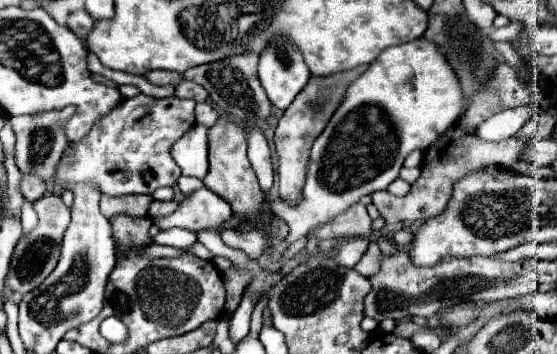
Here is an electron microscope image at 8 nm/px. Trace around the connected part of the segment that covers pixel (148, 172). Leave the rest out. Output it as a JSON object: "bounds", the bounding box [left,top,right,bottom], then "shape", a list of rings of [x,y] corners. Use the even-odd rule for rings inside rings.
{"bounds":[56,93,196,195],"shape":[[[144,93],[124,99],[122,105],[104,115],[60,161],[56,169],[58,185],[70,189],[74,183],[94,183],[104,195],[154,193],[158,187],[174,185],[182,173],[170,157],[170,143],[180,139],[196,123],[194,105],[190,99],[154,99]]]}

